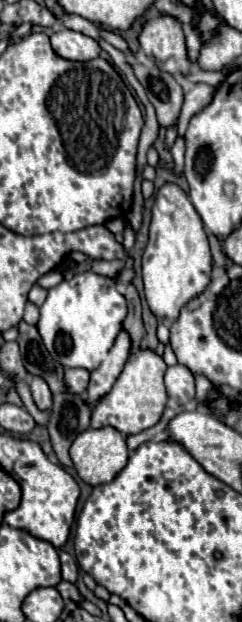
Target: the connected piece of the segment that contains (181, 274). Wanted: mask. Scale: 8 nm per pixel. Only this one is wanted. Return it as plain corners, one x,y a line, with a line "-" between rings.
166,183
158,189
152,207
150,241
142,257
142,277
146,301
156,317
176,319
180,309
210,283
212,255
202,219
190,203
188,195
176,183

